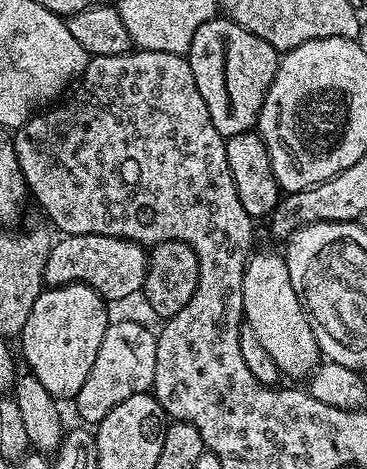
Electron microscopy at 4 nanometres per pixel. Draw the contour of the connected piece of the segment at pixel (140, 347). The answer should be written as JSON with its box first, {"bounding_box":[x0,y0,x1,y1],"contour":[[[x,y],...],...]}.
{"bounding_box":[74,319,156,425],"contour":[[[120,319],[109,322],[106,333],[102,337],[102,345],[98,345],[98,357],[94,357],[94,366],[90,368],[90,374],[86,377],[82,389],[78,389],[74,400],[76,411],[85,419],[88,425],[95,425],[114,409],[114,405],[122,405],[126,397],[134,397],[151,392],[154,381],[154,361],[156,360],[156,335],[148,327],[143,327],[140,323],[135,323],[132,319]]]}

